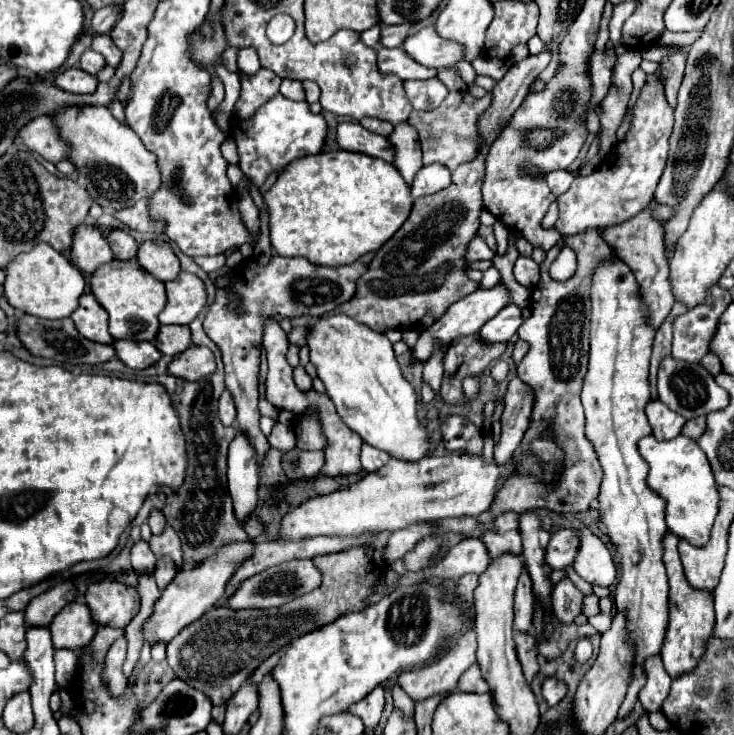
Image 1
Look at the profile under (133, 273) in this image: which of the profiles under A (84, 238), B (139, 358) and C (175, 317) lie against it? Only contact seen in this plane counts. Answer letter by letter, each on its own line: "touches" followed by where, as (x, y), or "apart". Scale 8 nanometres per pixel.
A: touches (100, 266)
B: touches (132, 339)
C: touches (163, 306)

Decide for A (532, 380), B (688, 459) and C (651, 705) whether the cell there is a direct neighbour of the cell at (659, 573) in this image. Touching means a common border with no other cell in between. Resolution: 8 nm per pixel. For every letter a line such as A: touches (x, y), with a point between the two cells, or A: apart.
A: touches (584, 377)
B: touches (647, 481)
C: touches (645, 675)

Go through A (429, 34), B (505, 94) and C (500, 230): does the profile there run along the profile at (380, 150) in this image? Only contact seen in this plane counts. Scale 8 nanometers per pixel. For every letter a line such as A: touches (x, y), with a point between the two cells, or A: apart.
A: apart
B: apart
C: apart

